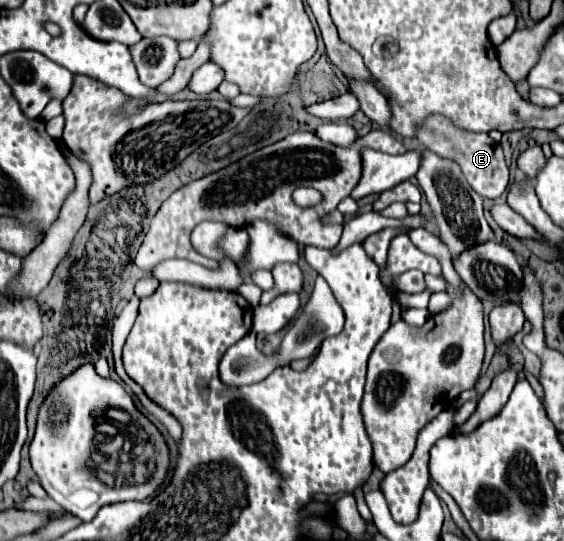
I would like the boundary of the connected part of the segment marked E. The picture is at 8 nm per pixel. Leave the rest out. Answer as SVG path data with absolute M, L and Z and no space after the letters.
M431 115L425 119L425 123L419 127L417 139L433 153L447 157L447 159L455 159L461 165L461 171L465 175L465 179L469 181L469 185L481 195L481 197L489 197L489 199L497 199L509 185L509 167L505 165L503 159L503 149L499 143L495 143L489 135L485 133L469 133L463 129L453 127L445 117L439 115Z

